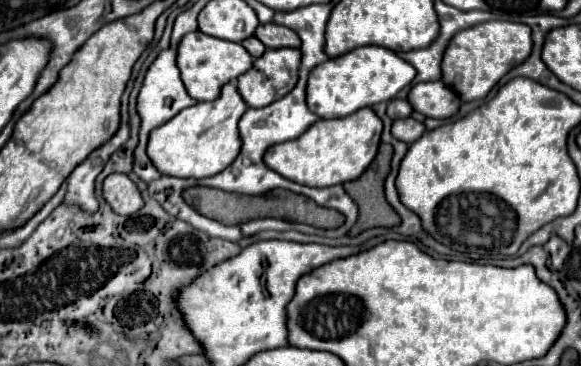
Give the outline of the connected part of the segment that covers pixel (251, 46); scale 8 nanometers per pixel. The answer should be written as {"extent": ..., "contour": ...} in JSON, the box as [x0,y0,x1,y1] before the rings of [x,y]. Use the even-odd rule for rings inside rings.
{"extent":[242,37,266,59],"contour":[[[248,37],[248,39],[244,39],[244,41],[242,41],[242,45],[246,47],[246,51],[248,51],[254,59],[258,59],[258,57],[266,51],[266,47],[264,47],[256,37]]]}

